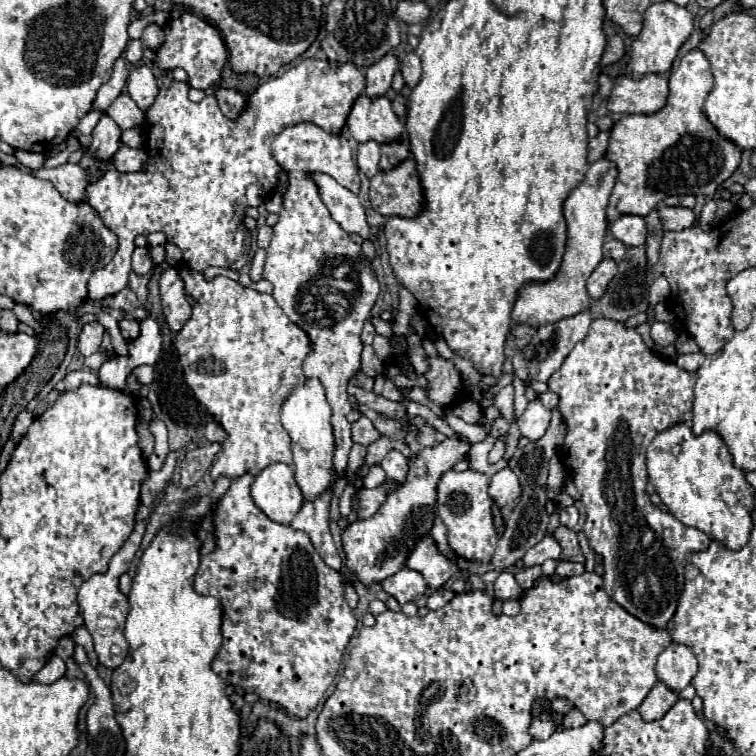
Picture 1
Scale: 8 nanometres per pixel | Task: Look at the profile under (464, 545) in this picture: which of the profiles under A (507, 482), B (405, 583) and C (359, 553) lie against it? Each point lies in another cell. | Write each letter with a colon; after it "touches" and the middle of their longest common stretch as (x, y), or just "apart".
A: touches (488, 492)
B: apart
C: touches (437, 491)

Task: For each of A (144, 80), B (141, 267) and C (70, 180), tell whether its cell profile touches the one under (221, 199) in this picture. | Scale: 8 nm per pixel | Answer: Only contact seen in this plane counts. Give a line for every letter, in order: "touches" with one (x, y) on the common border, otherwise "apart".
A: touches (153, 101)
B: touches (131, 258)
C: touches (85, 191)

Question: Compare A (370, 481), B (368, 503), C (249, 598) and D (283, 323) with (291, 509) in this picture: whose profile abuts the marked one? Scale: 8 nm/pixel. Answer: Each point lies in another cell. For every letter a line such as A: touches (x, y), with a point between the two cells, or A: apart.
A: apart
B: apart
C: touches (261, 509)
D: touches (269, 465)

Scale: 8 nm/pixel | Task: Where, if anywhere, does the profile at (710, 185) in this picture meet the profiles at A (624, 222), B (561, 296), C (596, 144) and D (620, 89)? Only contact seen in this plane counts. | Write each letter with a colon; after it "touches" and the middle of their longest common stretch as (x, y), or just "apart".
A: touches (625, 215)
B: touches (612, 186)
C: touches (606, 144)
D: touches (655, 111)

